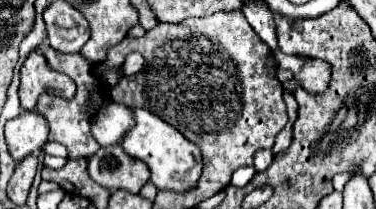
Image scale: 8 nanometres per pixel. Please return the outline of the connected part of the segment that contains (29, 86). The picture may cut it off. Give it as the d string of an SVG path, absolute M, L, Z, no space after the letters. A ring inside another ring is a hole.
M31 52L21 66L21 86L19 86L21 106L25 110L35 110L37 98L43 92L55 92L61 98L71 98L75 94L75 84L69 76L47 68L47 60L43 60L39 52Z

